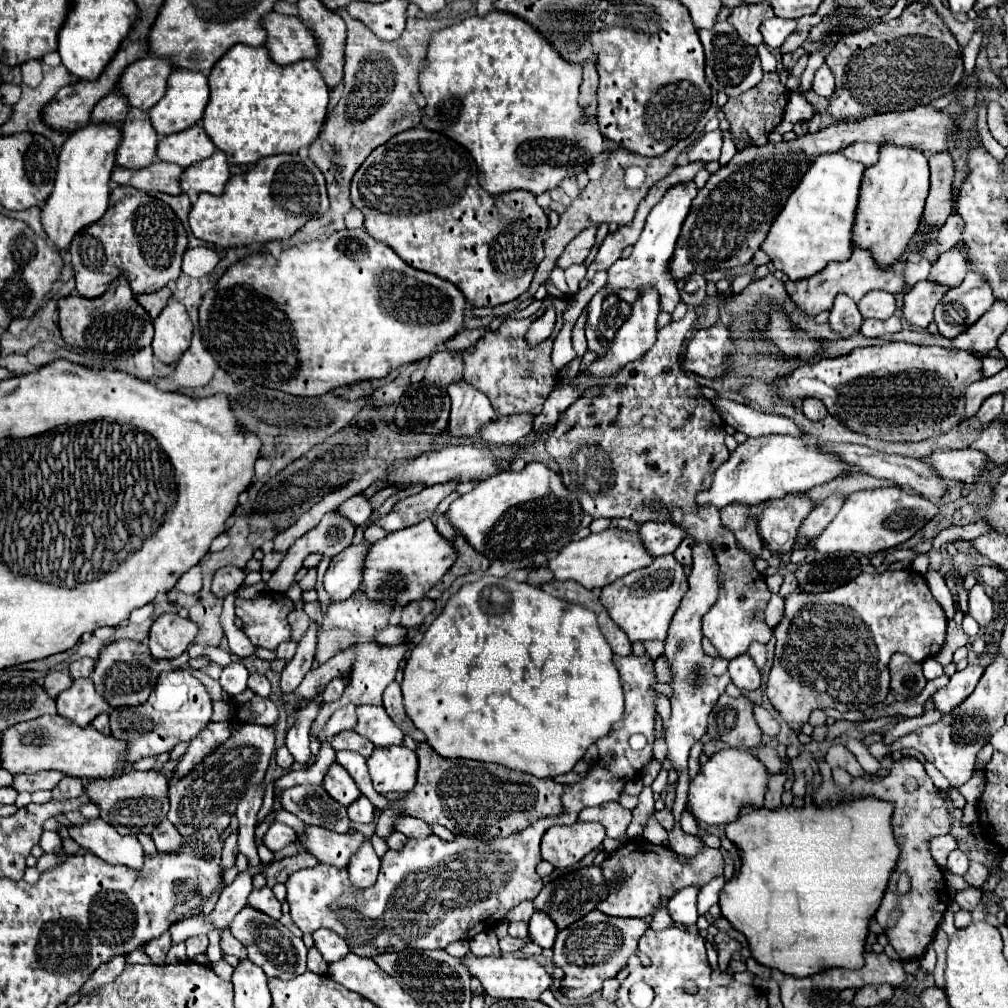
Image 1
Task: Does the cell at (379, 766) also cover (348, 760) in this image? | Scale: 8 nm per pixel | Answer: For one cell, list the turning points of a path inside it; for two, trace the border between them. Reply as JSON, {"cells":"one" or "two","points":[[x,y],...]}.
{"cells":"two","points":[[367,758],[367,769],[369,770],[369,775],[374,790],[376,790],[378,794],[384,795]]}

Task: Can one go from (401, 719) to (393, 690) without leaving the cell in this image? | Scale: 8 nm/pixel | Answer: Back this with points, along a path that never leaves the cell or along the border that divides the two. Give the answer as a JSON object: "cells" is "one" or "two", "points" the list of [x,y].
{"cells":"one","points":[[398,705]]}

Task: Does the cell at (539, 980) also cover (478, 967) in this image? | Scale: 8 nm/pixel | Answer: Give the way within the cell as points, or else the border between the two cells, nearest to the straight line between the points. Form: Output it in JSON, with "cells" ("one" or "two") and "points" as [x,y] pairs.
{"cells":"one","points":[[501,984]]}

